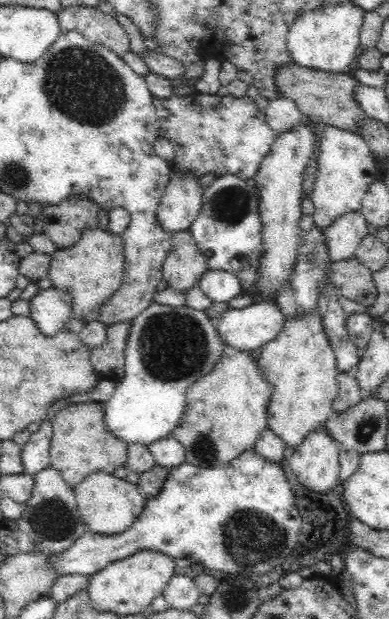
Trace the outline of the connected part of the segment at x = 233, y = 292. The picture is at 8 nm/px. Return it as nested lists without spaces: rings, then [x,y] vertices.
[[[207,270],[199,279],[198,287],[211,302],[229,302],[243,294],[237,277],[223,270]]]

